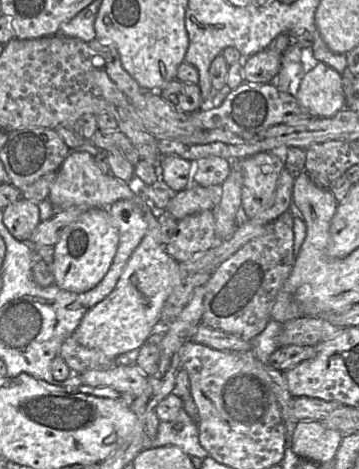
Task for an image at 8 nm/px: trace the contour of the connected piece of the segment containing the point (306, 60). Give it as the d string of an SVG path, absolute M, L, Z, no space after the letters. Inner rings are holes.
M294 41L281 56L281 68L272 82L279 91L296 96L303 74L311 69L312 48L301 49Z

